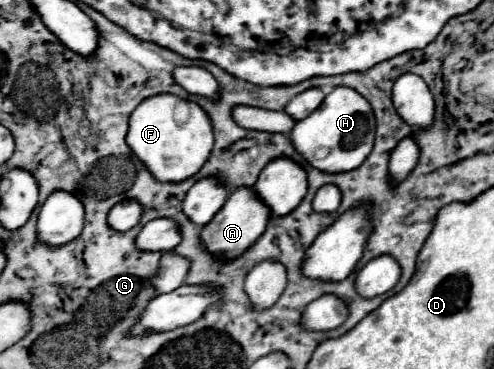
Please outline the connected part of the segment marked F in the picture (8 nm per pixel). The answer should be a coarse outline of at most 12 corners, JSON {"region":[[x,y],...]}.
{"region":[[163,93],[129,117],[127,145],[161,183],[213,149],[207,113]]}

